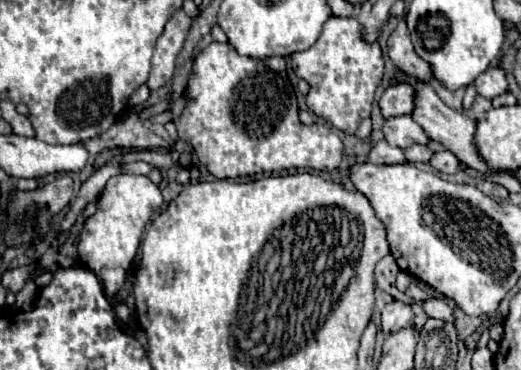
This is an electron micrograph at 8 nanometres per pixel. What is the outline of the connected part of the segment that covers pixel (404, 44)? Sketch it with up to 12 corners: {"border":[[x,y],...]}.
{"border":[[404,19],[388,37],[388,57],[406,75],[430,81]]}

